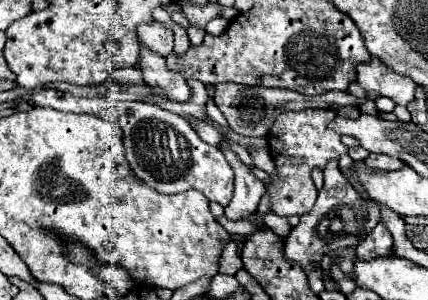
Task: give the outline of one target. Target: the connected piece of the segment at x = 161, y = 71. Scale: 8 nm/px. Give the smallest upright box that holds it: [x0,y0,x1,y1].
[141,48,191,102]

